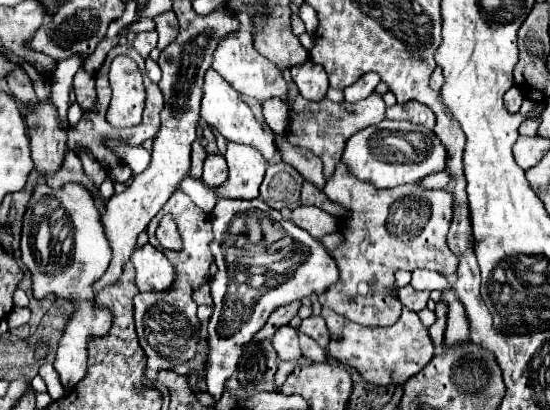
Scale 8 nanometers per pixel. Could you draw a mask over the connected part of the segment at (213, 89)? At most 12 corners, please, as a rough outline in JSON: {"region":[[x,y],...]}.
{"region":[[213,69],[201,117],[229,141],[275,159],[273,133]]}

